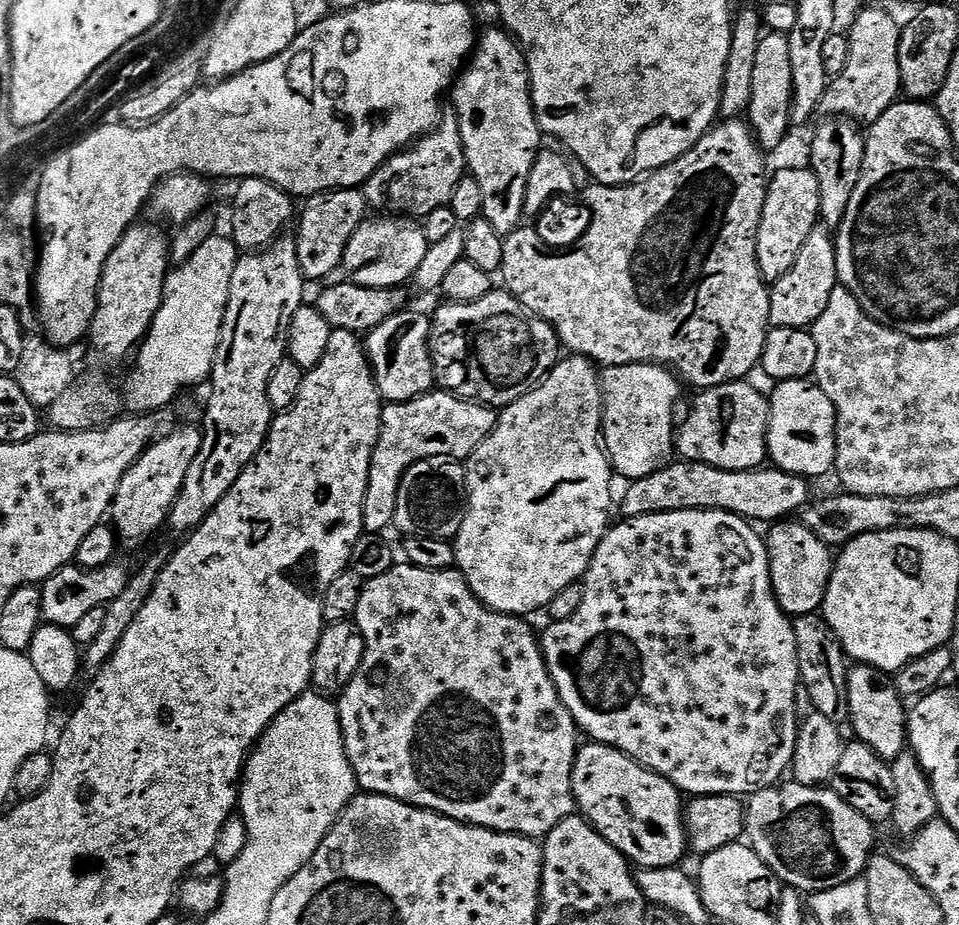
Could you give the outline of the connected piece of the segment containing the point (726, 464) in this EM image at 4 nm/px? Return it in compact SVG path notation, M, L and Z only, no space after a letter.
M733 382L705 388L692 404L688 417L678 428L675 451L685 460L706 462L722 470L759 468L769 459L767 395L752 388L748 382Z

